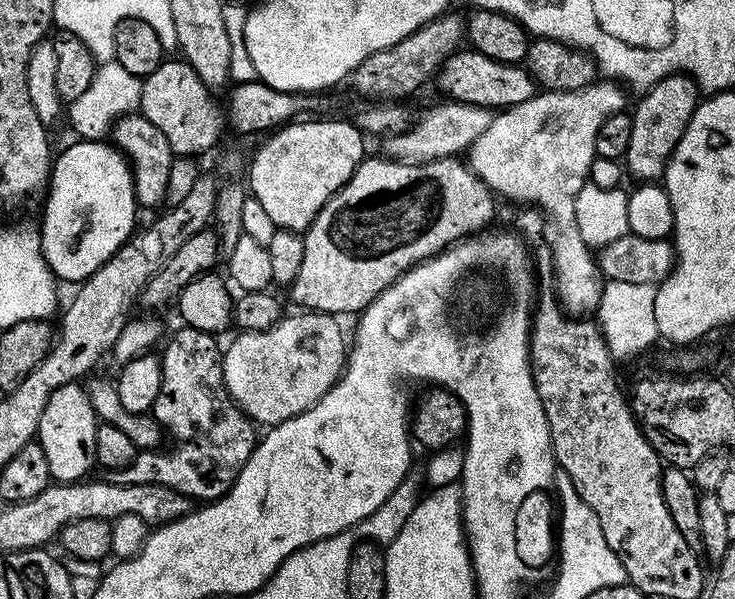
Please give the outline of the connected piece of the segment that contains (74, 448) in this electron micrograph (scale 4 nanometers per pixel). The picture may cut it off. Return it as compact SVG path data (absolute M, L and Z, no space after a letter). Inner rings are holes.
M69 382L58 385L42 410L42 422L36 435L42 450L46 450L46 462L50 462L50 474L57 484L75 484L83 481L96 462L96 425L98 417L87 387L80 382Z

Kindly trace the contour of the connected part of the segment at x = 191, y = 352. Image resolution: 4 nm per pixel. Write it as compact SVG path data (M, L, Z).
M184 326L181 329L181 332L173 334L172 341L165 346L160 356L162 386L158 390L158 398L152 407L151 416L166 430L169 437L172 435L176 440L185 440L188 444L194 443L195 440L208 440L208 464L152 464L148 472L138 476L138 480L141 484L160 484L188 497L192 502L211 502L219 500L232 489L232 484L257 446L258 428L236 405L228 387L224 385L222 348L221 345L216 345L217 337L197 328Z

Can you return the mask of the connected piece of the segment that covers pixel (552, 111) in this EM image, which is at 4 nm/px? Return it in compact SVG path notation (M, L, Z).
M593 82L581 92L541 91L518 106L497 111L486 132L466 152L466 163L472 173L487 188L492 189L497 197L505 196L508 200L528 204L524 206L535 206L542 216L544 211L544 216L548 219L548 244L552 247L552 268L556 271L554 295L561 309L573 318L584 318L597 311L602 287L597 261L579 233L578 223L575 221L575 199L589 179L588 171L592 168L592 160L597 159L594 138L602 122L606 122L606 118L616 112L625 111L623 91L625 89L616 82Z

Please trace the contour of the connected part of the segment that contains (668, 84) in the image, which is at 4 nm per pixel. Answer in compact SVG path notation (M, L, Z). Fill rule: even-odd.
M673 74L662 78L654 87L648 89L639 97L636 109L631 109L632 125L630 126L630 146L626 150L623 163L628 164L628 172L636 182L663 181L664 171L668 169L668 159L678 146L682 134L686 134L686 126L690 126L690 118L694 114L696 105L700 103L702 93L693 77L688 74Z

